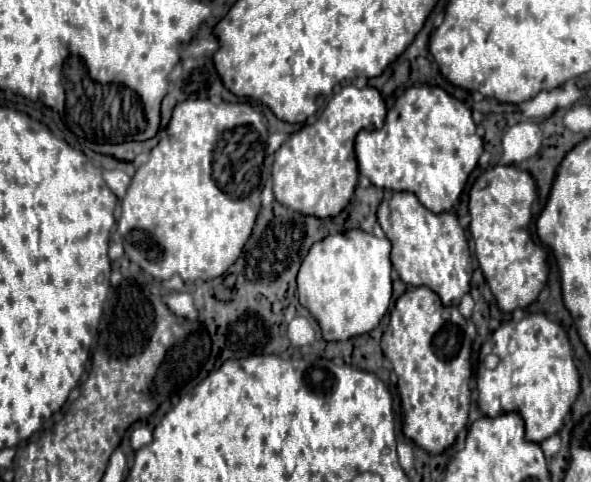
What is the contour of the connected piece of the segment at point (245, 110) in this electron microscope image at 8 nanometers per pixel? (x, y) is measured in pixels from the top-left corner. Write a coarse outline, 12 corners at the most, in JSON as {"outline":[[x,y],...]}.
{"outline":[[179,102],[117,236],[153,278],[221,276],[261,208],[267,125]]}

